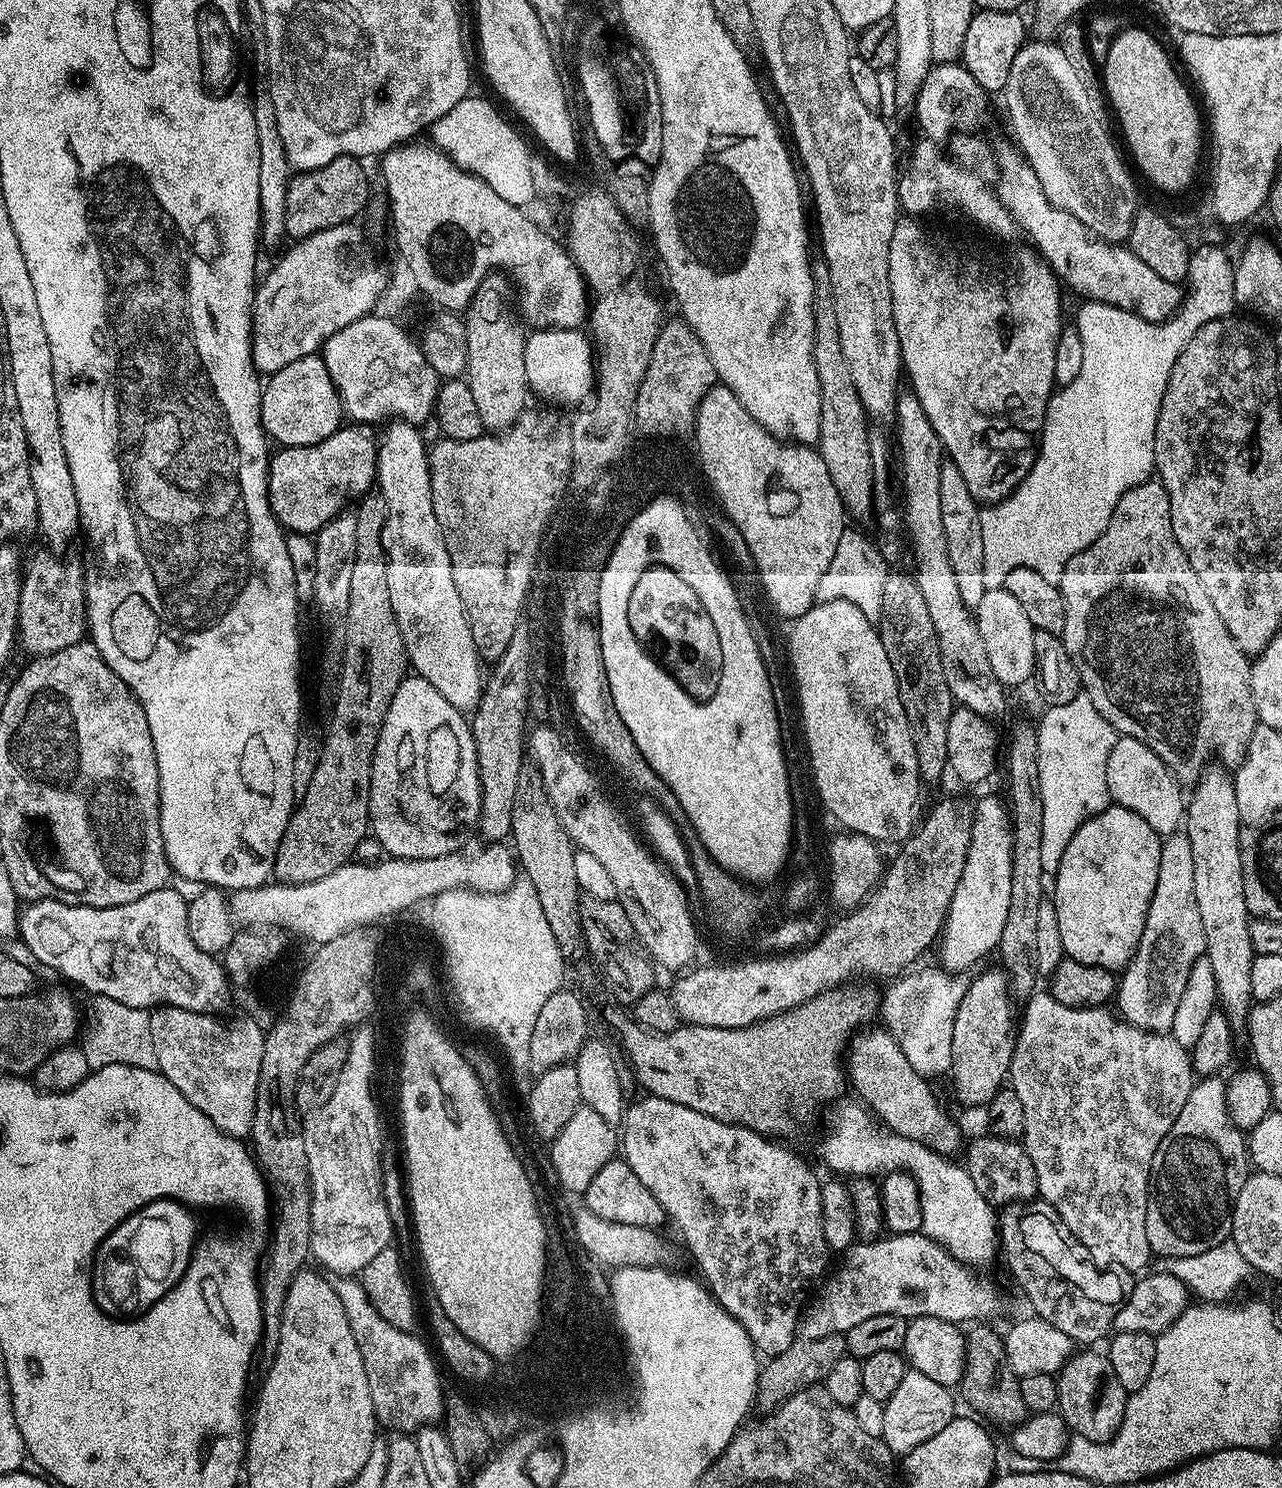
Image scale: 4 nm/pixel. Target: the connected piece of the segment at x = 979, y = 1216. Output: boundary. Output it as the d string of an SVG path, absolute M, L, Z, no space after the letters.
M837 1103L833 1107L837 1108L832 1112L828 1133L820 1144L820 1156L824 1159L825 1166L832 1171L829 1173L839 1174L844 1178L872 1178L877 1175L875 1172L907 1172L916 1179L920 1191L920 1226L924 1235L941 1244L962 1264L977 1266L976 1264L990 1263L995 1256L997 1259L997 1209L988 1204L986 1198L982 1198L963 1163L955 1162L924 1144L881 1126L870 1115L867 1107L859 1103L844 1103Z

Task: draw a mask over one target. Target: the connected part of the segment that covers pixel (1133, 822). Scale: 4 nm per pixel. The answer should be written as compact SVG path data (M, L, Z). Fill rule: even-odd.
M1110 806L1078 826L1054 874L1056 885L1050 888L1062 946L1071 959L1109 970L1128 967L1146 926L1154 886L1158 886L1161 843L1160 835L1134 810L1119 806Z

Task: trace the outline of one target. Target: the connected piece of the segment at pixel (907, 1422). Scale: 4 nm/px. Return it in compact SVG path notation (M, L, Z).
M909 1371L902 1378L902 1383L890 1398L884 1401L882 1414L882 1439L886 1447L894 1454L903 1454L914 1450L914 1446L922 1446L926 1438L934 1438L942 1426L957 1415L957 1401L952 1401L953 1393L938 1382L926 1378L926 1374Z

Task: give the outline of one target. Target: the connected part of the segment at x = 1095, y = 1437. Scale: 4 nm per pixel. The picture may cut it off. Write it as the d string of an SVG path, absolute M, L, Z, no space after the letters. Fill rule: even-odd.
M1084 1348L1075 1351L1060 1367L1059 1372L1055 1373L1058 1390L1056 1408L1066 1422L1069 1433L1094 1441L1096 1444L1103 1444L1121 1425L1129 1393L1118 1381L1107 1355L1101 1351L1092 1351L1096 1350Z

